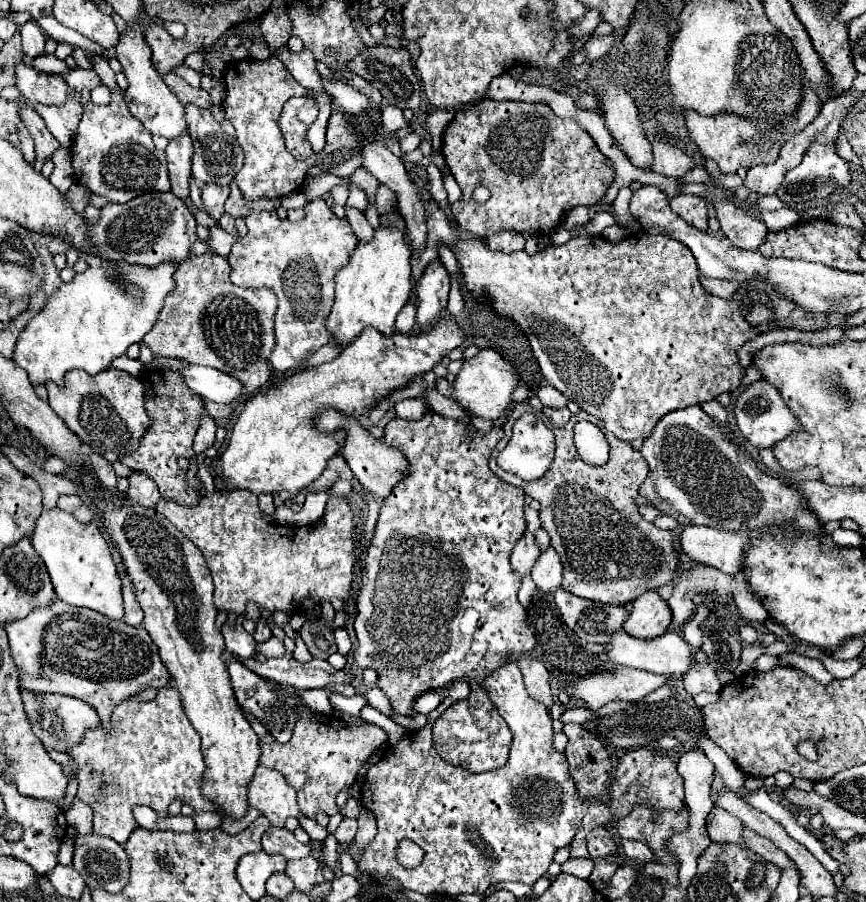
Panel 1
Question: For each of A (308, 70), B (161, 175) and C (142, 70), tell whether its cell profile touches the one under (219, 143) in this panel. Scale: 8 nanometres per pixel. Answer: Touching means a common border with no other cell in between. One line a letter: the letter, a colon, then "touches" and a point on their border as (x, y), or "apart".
A: apart
B: apart
C: touches (186, 119)

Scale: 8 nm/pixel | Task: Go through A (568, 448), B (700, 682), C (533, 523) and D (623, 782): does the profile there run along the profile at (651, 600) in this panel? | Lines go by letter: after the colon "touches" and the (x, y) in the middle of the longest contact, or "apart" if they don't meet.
A: touches (642, 594)
B: apart
C: apart
D: apart

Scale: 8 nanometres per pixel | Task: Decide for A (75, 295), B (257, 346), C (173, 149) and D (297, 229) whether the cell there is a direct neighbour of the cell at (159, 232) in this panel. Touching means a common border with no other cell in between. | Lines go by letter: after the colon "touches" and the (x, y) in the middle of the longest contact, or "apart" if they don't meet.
A: touches (148, 267)
B: touches (184, 260)
C: touches (177, 196)
D: apart

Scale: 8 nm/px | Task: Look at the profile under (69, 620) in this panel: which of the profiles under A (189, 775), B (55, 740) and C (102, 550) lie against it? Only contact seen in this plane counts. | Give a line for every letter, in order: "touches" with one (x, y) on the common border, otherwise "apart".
A: touches (112, 712)
B: touches (67, 695)
C: touches (88, 609)

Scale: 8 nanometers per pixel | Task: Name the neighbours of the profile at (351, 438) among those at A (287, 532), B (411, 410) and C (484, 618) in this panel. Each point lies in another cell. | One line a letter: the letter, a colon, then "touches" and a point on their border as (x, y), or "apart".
A: apart
B: apart
C: touches (405, 464)

